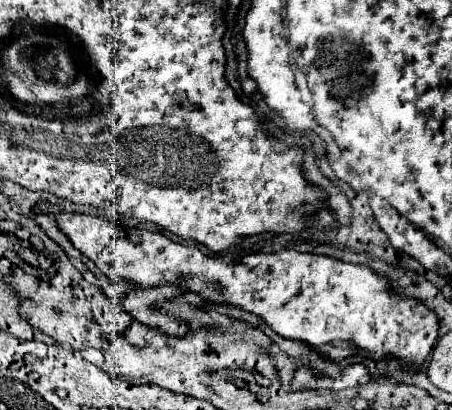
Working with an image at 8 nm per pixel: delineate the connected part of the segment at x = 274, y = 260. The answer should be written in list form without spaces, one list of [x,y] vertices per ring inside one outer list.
[[[60,213],[56,221],[74,247],[92,259],[108,277],[116,281],[128,279],[142,287],[176,283],[198,293],[204,301],[238,305],[244,311],[260,315],[278,335],[306,341],[334,361],[348,355],[370,359],[392,355],[420,367],[436,343],[436,315],[414,299],[392,295],[388,281],[374,275],[368,267],[298,251],[282,251],[276,255],[252,253],[238,259],[230,259],[230,255],[208,257],[198,247],[174,243],[160,233],[120,229],[116,223],[100,217]]]

